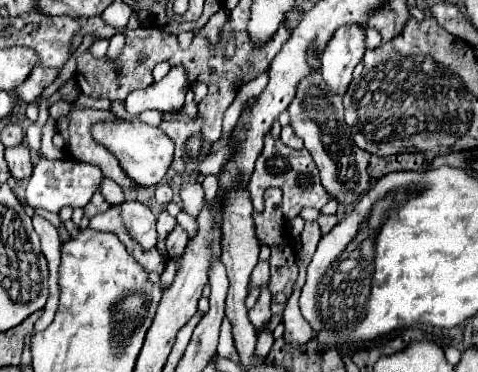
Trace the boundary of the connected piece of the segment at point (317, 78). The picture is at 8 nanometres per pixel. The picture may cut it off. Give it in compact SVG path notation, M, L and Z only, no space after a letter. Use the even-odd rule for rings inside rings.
M315 72L311 78L307 78L307 82L299 84L297 96L293 98L287 112L295 134L305 142L305 148L313 156L327 192L333 194L339 202L353 202L359 198L361 192L369 188L367 164L371 154L355 146L351 130L343 120L341 96L331 94L331 90L327 90L327 84L323 84L321 74Z

